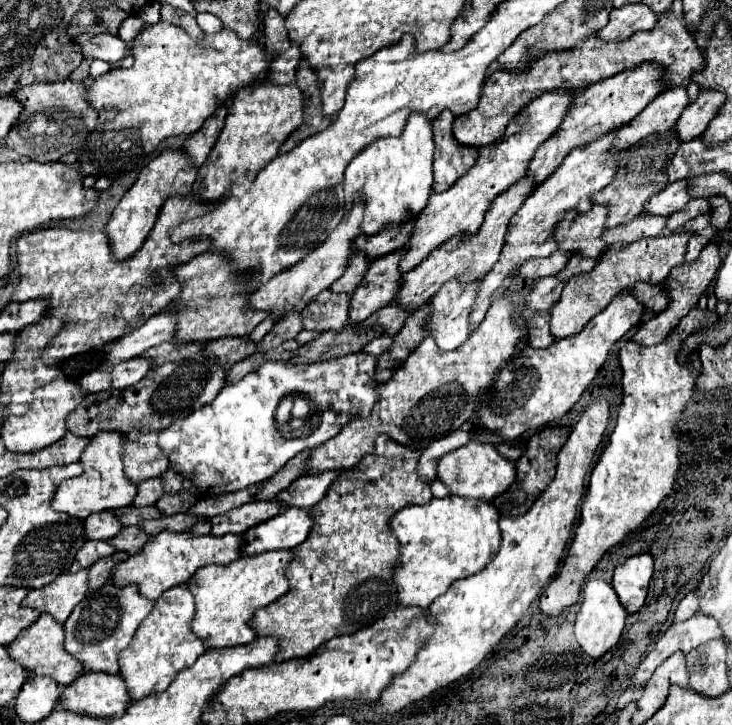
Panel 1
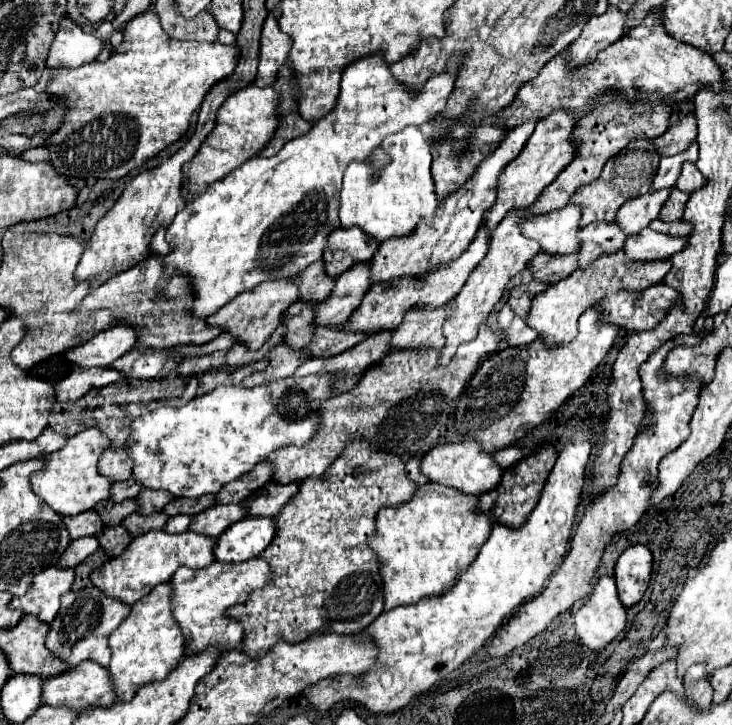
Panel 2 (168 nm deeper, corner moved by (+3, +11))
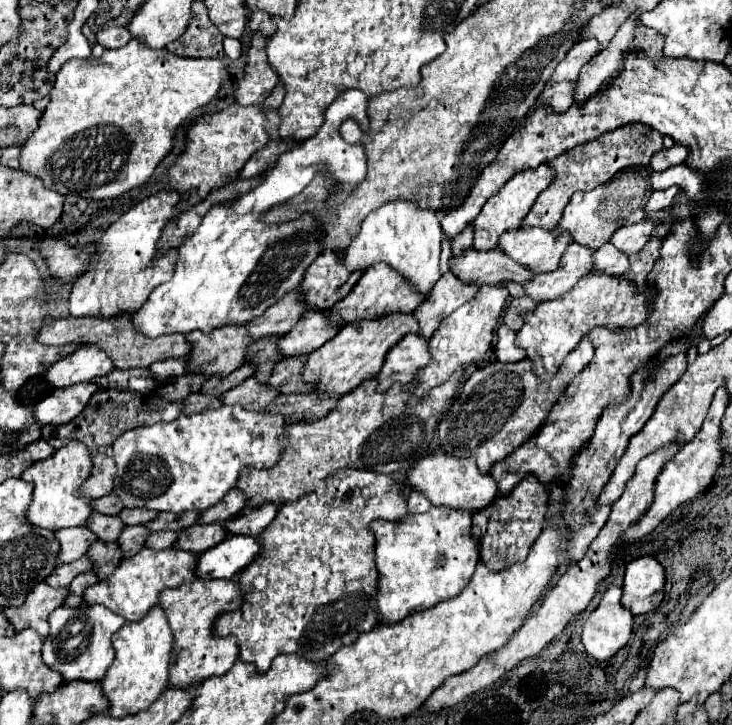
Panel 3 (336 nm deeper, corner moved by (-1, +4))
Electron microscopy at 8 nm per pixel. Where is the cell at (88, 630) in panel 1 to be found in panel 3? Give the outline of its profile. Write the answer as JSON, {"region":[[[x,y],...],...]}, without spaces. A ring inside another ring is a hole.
{"region":[[[62,605],[50,615],[50,635],[44,641],[42,659],[50,669],[62,673],[66,681],[68,679],[98,681],[104,677],[104,673],[114,661],[114,647],[110,643],[110,637],[124,623],[126,619],[114,615],[110,609],[102,605],[82,605],[78,609]]]}

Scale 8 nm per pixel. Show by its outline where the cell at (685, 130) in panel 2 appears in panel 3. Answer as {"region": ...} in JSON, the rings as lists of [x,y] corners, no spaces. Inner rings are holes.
{"region":[[[674,145],[670,149],[662,149],[654,155],[654,159],[650,161],[652,171],[666,171],[672,165],[680,165],[686,161],[686,157],[690,155],[690,149],[684,145]]]}

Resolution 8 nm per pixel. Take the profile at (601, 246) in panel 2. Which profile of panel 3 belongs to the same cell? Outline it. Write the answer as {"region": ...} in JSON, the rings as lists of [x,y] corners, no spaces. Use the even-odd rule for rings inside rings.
{"region":[[[572,243],[564,251],[560,267],[556,271],[540,273],[530,283],[524,285],[526,295],[538,303],[564,295],[566,291],[570,291],[578,283],[580,277],[588,275],[594,269],[592,253],[594,253],[594,249]]]}

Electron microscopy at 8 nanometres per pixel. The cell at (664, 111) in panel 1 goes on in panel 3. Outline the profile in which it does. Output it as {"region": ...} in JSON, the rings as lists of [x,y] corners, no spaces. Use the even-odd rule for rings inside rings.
{"region":[[[641,123],[628,124],[604,133],[602,137],[576,145],[568,151],[564,151],[562,155],[558,155],[556,159],[550,161],[550,167],[554,169],[556,177],[554,183],[550,183],[550,187],[546,191],[542,191],[542,195],[538,195],[534,207],[530,209],[530,213],[526,215],[522,227],[542,227],[542,229],[554,229],[558,225],[558,219],[562,219],[562,211],[566,207],[566,203],[570,201],[570,197],[576,191],[592,191],[598,185],[604,185],[608,179],[612,179],[614,173],[618,173],[624,167],[630,165],[648,165],[650,157],[662,149],[662,135],[658,131]]]}

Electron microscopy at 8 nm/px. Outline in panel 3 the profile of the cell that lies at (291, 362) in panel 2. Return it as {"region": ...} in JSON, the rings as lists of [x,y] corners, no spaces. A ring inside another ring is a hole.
{"region":[[[256,377],[246,379],[242,385],[230,389],[222,395],[224,405],[242,405],[250,409],[266,409],[274,399],[278,397],[276,391],[270,391],[264,383],[260,383]]]}

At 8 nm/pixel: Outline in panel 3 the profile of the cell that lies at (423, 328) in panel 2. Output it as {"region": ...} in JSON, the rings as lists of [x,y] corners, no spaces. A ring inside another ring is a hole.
{"region":[[[404,335],[388,353],[386,361],[378,373],[380,391],[392,387],[392,383],[410,383],[430,363],[432,355],[428,349],[428,339],[420,335]]]}

